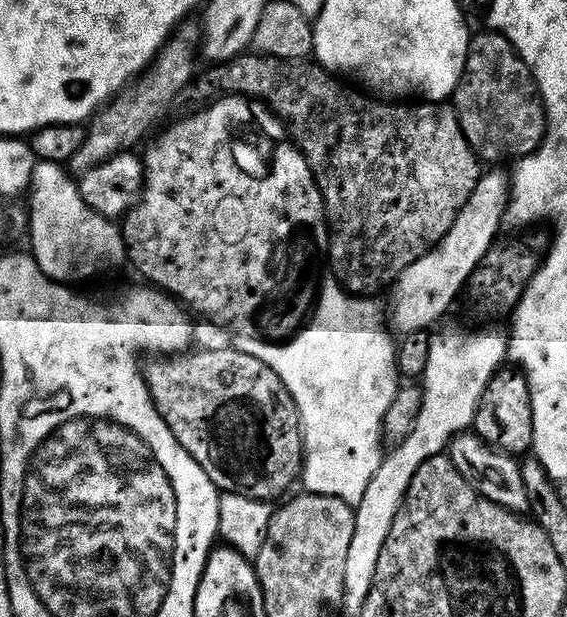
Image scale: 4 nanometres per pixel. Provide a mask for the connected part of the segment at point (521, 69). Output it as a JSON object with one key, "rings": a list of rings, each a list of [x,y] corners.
{"rings":[[[484,30],[478,35],[476,32],[469,40],[465,68],[451,96],[451,106],[478,160],[510,159],[510,161],[516,161],[524,155],[530,155],[545,136],[545,104],[541,101],[541,92],[537,90],[533,72],[521,60],[521,56],[517,54],[508,37],[502,35],[500,31]]]}

